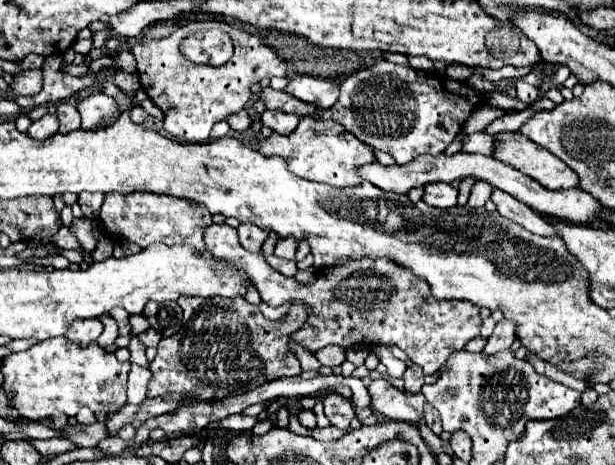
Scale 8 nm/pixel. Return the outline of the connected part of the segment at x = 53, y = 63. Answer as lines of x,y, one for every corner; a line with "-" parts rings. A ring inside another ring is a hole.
47,56
44,62
44,88
36,96
16,96
16,102
22,108
32,108
32,106
50,106
50,104
60,104
66,98
74,96
76,92
92,86
100,72
88,74
88,76
70,76
70,74
60,74
61,56

